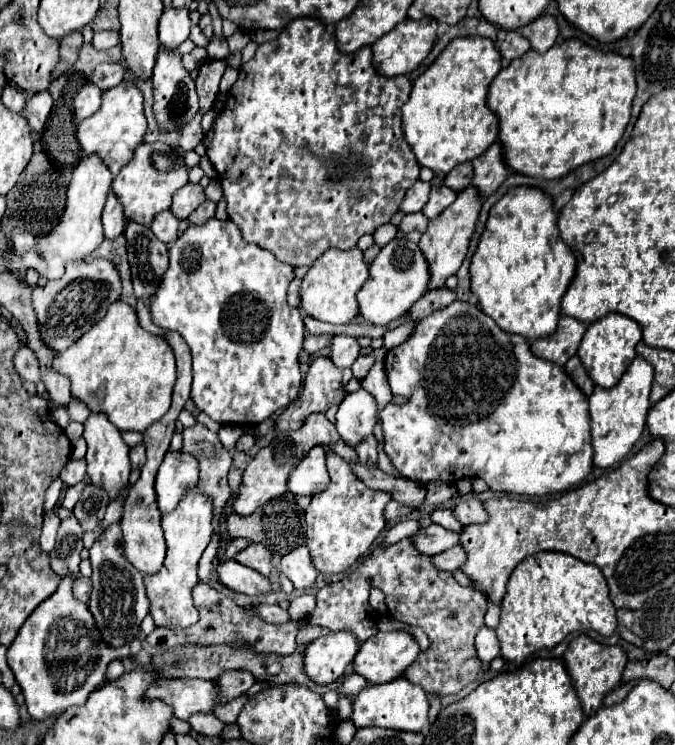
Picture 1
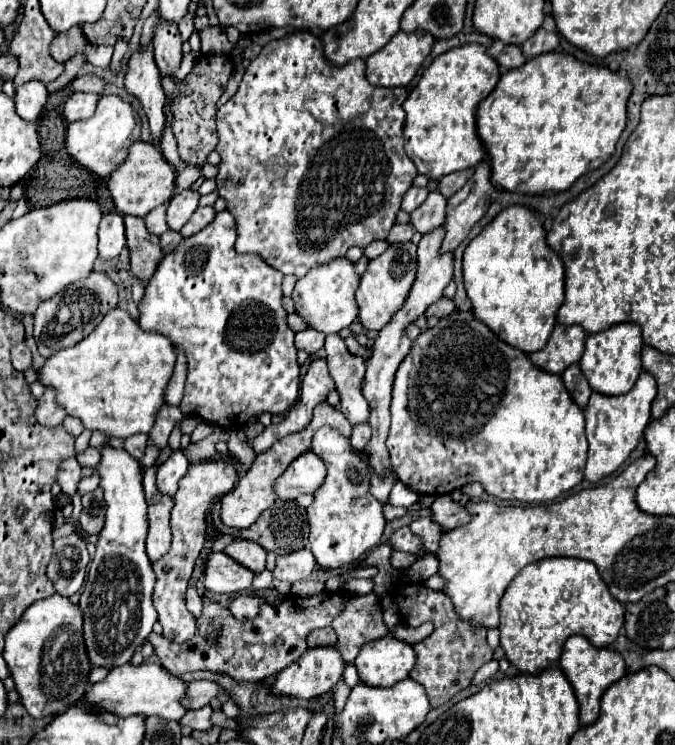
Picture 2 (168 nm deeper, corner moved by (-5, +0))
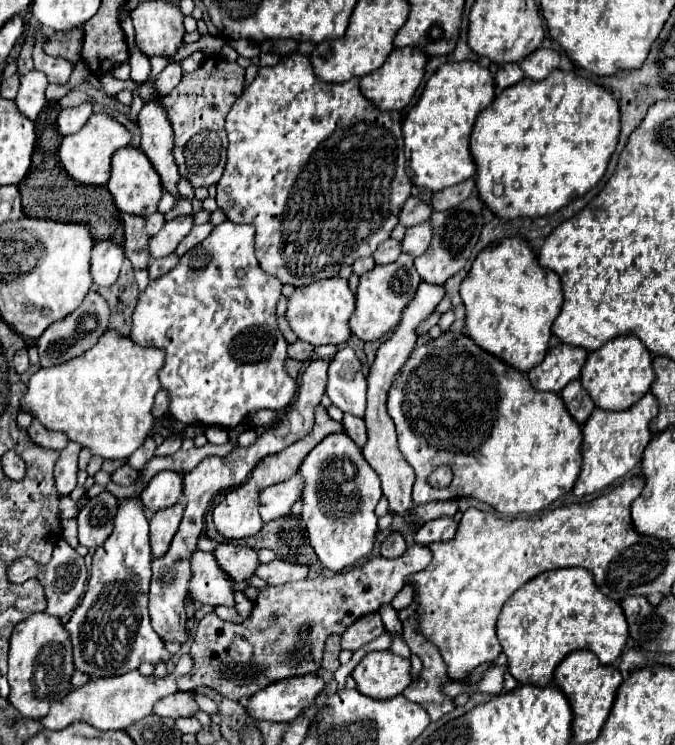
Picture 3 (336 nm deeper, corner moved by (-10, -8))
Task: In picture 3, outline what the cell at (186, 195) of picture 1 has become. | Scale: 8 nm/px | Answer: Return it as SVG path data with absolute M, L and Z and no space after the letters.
M193 214L187 216L177 216L171 222L165 222L163 230L159 230L159 234L155 234L149 240L149 250L153 258L163 258L171 252L175 252L175 248L179 246L181 238L189 234L189 230L193 228Z

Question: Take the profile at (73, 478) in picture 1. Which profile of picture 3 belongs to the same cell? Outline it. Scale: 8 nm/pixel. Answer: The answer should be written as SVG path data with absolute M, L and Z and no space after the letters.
M69 441L69 444L61 450L61 456L55 464L55 486L59 494L71 494L71 490L77 484L77 456L81 452L81 446L77 442Z

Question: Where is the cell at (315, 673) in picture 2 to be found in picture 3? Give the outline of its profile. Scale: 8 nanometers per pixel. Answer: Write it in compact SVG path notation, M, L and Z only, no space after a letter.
M317 674L285 678L253 694L247 702L247 712L255 720L293 722L315 702L325 686L327 682Z

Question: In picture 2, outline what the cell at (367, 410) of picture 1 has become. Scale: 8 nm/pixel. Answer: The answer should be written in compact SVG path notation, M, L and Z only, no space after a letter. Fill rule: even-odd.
M328 334L324 348L328 354L328 370L340 396L342 414L350 420L350 424L366 422L370 416L370 406L360 390L364 378L364 358L348 352L344 340L338 334ZM356 368L360 370L358 374Z

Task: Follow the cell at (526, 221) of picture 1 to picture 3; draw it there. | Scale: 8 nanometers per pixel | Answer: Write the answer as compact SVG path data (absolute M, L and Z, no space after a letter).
M513 236L483 248L461 282L461 298L467 314L465 332L483 346L483 350L523 372L529 372L543 362L553 320L563 306L563 290L559 276L553 270L539 266L535 252L527 246L525 238Z

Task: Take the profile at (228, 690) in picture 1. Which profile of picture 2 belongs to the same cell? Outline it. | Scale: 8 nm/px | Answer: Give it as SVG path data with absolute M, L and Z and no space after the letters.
M208 680L190 682L186 686L186 706L188 706L188 710L198 710L198 708L210 704L210 700L216 698L218 694L226 694L226 692L214 682L208 682Z

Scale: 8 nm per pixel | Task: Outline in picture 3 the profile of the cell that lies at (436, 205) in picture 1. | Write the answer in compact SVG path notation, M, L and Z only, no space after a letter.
M429 220L407 228L407 234L403 238L403 252L409 252L413 256L423 254L429 248L431 238L433 238L433 226Z

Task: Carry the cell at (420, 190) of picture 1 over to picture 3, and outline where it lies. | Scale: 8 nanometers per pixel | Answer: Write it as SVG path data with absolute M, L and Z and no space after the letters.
M411 196L405 202L405 206L403 206L401 214L399 214L399 222L409 228L409 226L415 226L415 224L421 224L421 222L429 220L431 214L433 214L433 208L429 204L421 202L417 196Z

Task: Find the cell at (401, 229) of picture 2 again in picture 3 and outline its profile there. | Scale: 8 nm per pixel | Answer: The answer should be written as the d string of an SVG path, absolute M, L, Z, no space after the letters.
M387 238L387 242L383 242L383 244L375 250L373 258L375 258L377 264L389 264L389 262L397 260L401 252L403 252L403 250L401 250L401 240Z

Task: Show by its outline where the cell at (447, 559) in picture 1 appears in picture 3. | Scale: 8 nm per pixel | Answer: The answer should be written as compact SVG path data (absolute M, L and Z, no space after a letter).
M405 584L403 590L391 600L391 606L395 610L403 610L403 608L407 608L413 602L413 596L415 596L415 586L413 584Z

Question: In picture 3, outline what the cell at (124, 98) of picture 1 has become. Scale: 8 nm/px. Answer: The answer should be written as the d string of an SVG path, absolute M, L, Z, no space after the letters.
M99 112L89 118L89 122L87 122L87 126L83 126L83 130L63 138L63 142L59 146L59 158L61 158L61 164L67 170L67 174L71 178L75 178L77 182L105 186L109 180L109 174L111 174L111 156L119 148L129 146L129 142L131 142L131 132L115 118L107 116L105 112Z

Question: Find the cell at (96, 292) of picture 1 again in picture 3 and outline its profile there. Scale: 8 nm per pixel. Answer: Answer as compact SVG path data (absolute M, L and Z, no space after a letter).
M89 292L85 296L85 300L81 302L81 306L71 312L69 316L53 322L37 340L37 348L39 348L39 356L41 356L41 366L55 366L55 364L63 364L71 358L83 356L91 346L95 346L95 342L99 340L99 336L103 332L107 332L107 324L109 324L109 316L111 316L111 308L107 306L107 300L99 294L99 292Z

